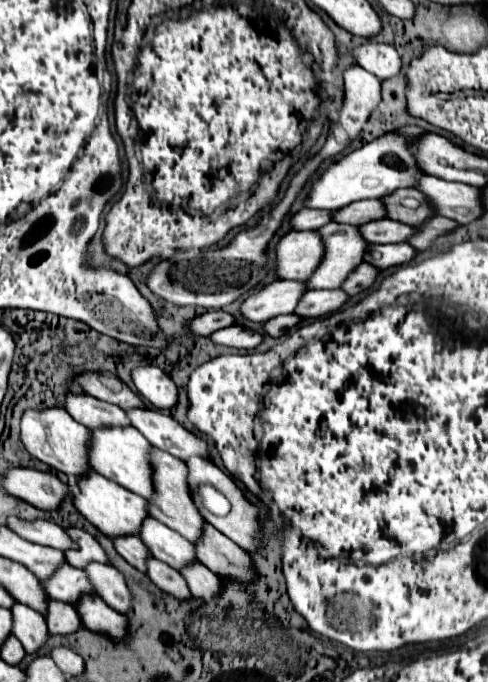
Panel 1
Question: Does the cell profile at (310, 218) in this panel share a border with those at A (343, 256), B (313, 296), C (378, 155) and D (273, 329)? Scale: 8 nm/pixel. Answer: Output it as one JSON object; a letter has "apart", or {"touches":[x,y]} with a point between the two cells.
{"A":{"touches":[323,225]},"B":"apart","C":{"touches":[318,209]},"D":"apart"}

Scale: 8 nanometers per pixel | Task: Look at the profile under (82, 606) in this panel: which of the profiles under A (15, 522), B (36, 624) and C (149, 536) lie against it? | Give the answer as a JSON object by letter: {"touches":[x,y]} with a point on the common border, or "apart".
{"A":"apart","B":"apart","C":"apart"}

